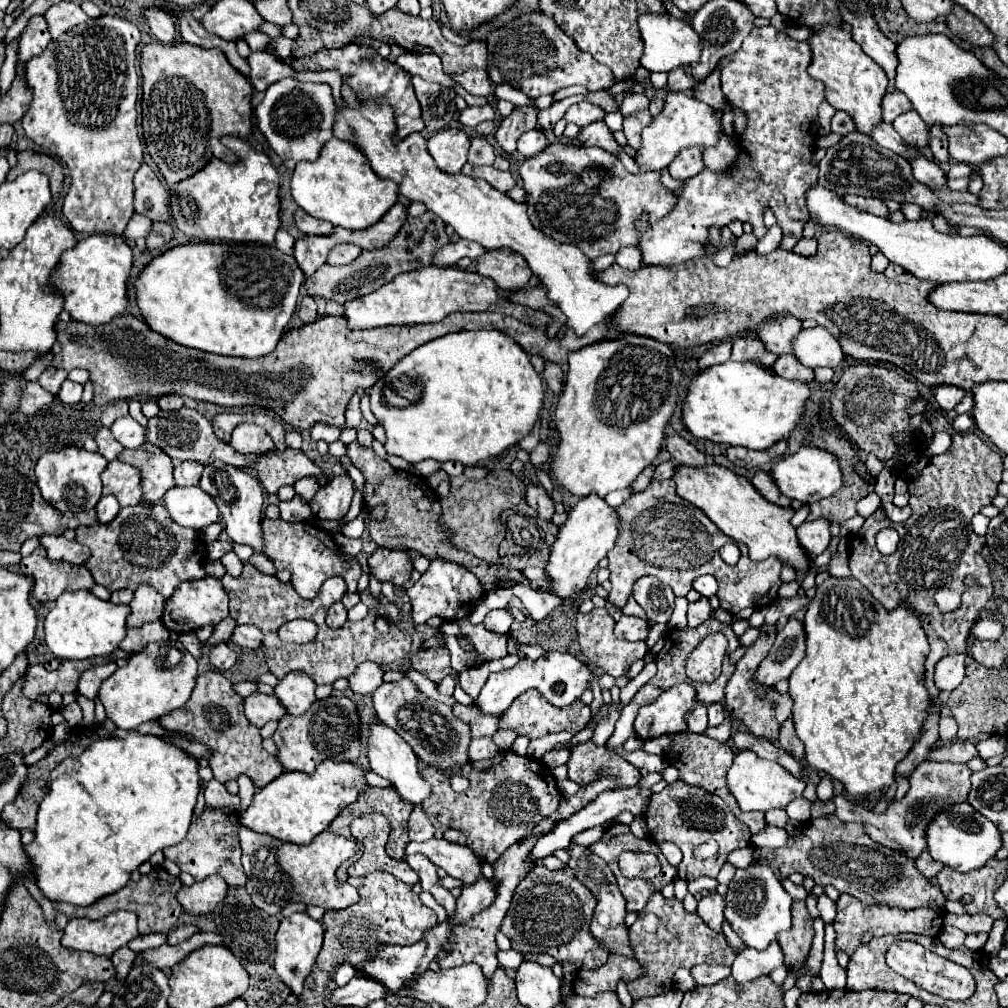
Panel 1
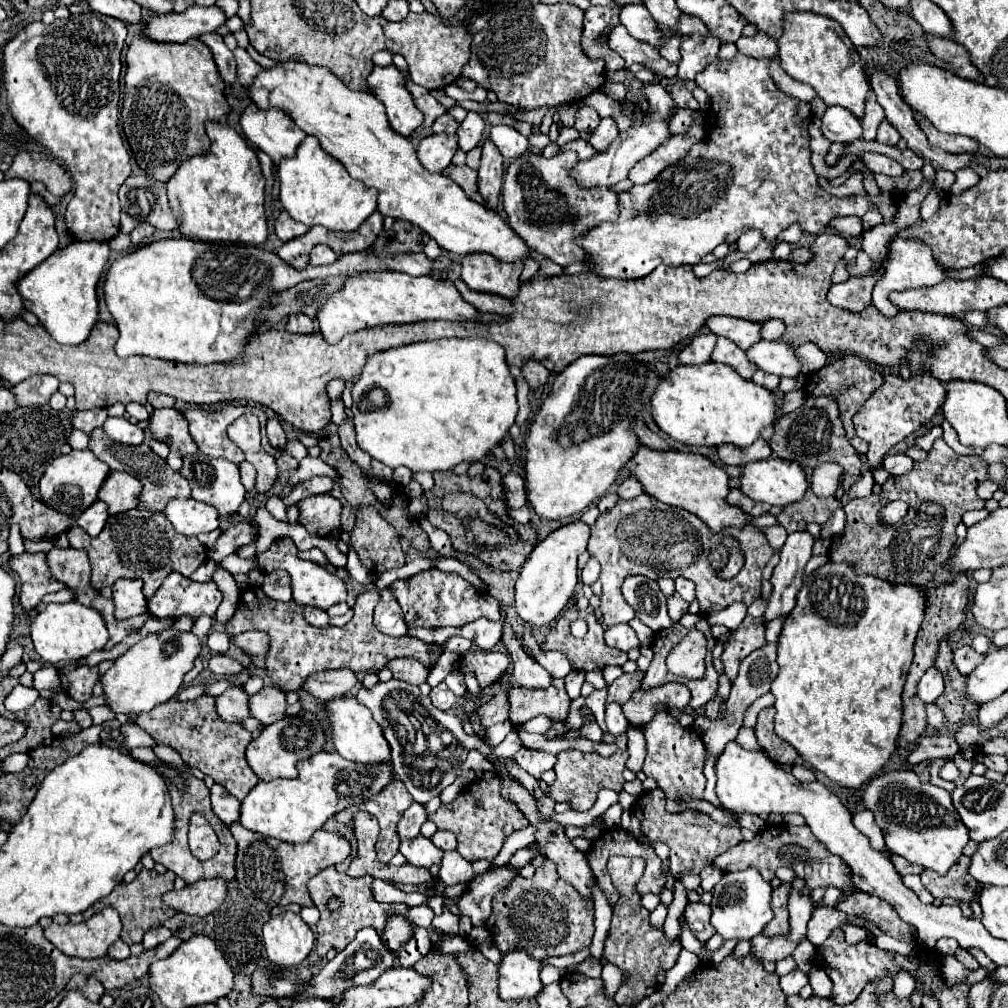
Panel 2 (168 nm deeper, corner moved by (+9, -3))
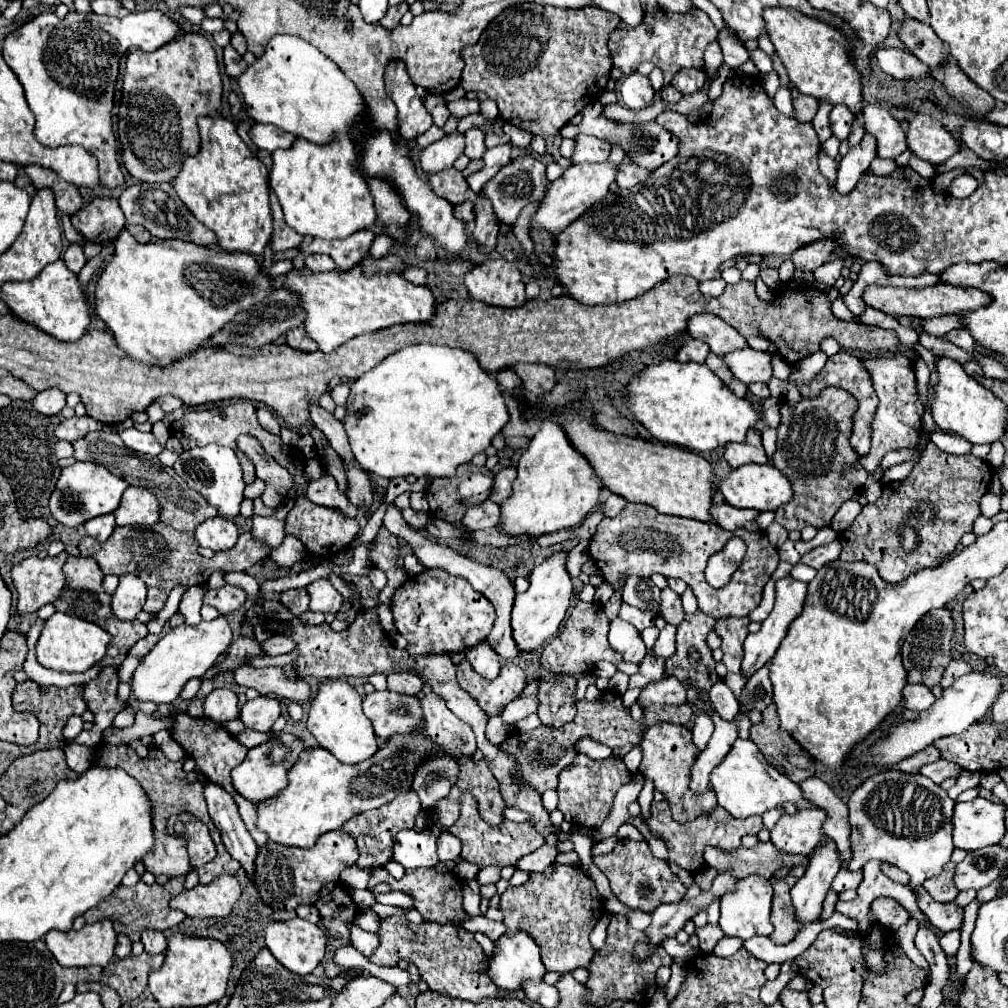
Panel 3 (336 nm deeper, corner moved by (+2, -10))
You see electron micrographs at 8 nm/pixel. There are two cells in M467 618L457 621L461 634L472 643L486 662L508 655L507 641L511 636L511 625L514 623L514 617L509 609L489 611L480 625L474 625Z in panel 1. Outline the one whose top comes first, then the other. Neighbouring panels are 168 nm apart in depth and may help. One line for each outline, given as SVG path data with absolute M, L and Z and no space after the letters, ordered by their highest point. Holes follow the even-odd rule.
M506 608L495 609L485 615L485 629L494 633L511 632L512 623L514 623L514 617Z
M467 618L457 621L461 634L472 643L474 649L483 656L486 662L508 655L507 641L509 641L511 632L494 633L485 629L484 622L474 625Z

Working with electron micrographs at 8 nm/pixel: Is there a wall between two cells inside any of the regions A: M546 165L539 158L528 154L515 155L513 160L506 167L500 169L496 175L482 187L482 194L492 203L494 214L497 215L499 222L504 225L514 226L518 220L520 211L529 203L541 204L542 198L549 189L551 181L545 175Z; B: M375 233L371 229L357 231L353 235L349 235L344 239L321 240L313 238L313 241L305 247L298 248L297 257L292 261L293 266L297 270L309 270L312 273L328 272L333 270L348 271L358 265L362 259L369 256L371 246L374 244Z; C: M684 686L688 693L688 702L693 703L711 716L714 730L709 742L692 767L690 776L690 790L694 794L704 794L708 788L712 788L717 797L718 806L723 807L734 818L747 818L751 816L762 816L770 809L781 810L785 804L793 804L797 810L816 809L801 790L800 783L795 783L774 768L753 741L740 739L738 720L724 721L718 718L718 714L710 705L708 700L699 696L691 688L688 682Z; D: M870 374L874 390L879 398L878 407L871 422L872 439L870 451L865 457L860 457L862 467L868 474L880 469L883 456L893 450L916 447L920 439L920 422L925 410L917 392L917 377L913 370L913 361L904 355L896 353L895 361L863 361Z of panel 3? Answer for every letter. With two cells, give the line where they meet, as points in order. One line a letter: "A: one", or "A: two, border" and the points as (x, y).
A: one
B: two, border (305, 268), (304, 261), (311, 254), (317, 252), (327, 254), (337, 268)
C: two, border (739, 739), (732, 745), (721, 762), (712, 769), (709, 775), (710, 787)
D: one

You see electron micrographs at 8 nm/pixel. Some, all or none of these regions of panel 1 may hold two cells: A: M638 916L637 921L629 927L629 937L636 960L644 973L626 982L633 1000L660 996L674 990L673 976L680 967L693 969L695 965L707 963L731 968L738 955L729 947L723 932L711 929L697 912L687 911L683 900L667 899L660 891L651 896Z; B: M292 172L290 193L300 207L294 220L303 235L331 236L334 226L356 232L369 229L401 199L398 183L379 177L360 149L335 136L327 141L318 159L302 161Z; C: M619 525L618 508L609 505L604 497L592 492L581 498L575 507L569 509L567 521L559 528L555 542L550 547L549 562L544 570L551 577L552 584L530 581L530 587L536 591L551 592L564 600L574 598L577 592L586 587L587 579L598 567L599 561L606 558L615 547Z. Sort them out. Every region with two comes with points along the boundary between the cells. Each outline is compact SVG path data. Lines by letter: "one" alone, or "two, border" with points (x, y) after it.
A: one
B: two, border (300, 208), (316, 218), (330, 222), (333, 226)
C: one

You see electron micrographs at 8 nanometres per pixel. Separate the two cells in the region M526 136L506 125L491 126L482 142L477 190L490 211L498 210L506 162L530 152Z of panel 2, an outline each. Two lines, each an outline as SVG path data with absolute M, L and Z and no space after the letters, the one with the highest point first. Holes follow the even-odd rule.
M506 125L491 126L487 130L487 138L497 148L499 155L509 162L530 152L529 140L526 136Z
M487 137L481 147L482 159L477 170L477 190L484 198L485 206L490 211L495 211L498 210L498 201L501 197L506 161Z

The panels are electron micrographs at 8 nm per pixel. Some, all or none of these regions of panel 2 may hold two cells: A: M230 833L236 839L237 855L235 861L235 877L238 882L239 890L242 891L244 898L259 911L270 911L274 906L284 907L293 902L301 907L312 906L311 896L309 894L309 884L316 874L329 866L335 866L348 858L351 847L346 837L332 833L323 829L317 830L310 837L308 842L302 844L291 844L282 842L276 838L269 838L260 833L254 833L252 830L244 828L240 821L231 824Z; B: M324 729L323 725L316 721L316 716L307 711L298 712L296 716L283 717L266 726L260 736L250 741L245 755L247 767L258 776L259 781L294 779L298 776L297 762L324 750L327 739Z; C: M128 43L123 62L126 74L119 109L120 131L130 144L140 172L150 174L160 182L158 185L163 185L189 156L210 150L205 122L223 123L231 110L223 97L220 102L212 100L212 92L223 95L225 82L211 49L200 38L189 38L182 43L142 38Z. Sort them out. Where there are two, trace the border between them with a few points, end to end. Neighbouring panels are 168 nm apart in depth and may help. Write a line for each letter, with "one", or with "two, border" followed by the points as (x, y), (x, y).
A: one
B: one
C: one

